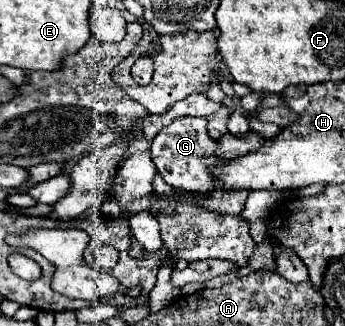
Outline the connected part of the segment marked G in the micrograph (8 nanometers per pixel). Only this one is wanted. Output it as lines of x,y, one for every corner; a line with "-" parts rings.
178,118
170,126
166,126
152,140
152,162
156,164
160,176
172,186
188,192
210,194
214,190
224,190
226,186
212,174
212,168
222,164
222,156
214,156
216,142
206,132
206,118

